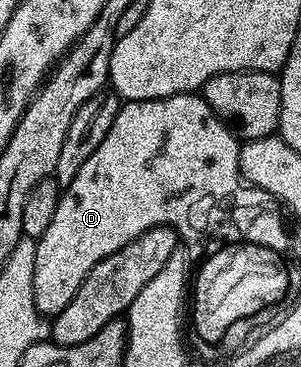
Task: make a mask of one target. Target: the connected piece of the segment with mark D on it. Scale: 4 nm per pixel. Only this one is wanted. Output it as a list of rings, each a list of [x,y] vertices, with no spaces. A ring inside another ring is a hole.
[[[180,92],[177,96],[167,96],[161,100],[129,100],[121,103],[118,114],[114,118],[114,126],[110,126],[110,130],[106,130],[106,138],[102,138],[98,150],[94,150],[94,154],[90,154],[90,158],[86,158],[82,170],[78,170],[78,174],[74,174],[74,182],[63,185],[58,210],[54,210],[54,222],[50,222],[46,234],[42,234],[36,241],[34,306],[40,311],[41,316],[55,318],[62,310],[66,310],[70,298],[74,298],[78,286],[82,286],[82,282],[88,277],[90,270],[94,270],[94,266],[98,266],[98,262],[102,262],[102,258],[110,258],[110,254],[122,250],[122,246],[126,246],[130,242],[134,242],[134,238],[146,234],[146,230],[163,224],[167,228],[188,228],[188,212],[192,212],[192,208],[196,208],[196,204],[212,204],[212,200],[220,200],[220,196],[224,196],[224,192],[228,192],[228,188],[232,188],[232,184],[236,184],[236,177],[240,175],[240,145],[241,141],[236,133],[224,123],[222,118],[218,118],[218,114],[214,114],[212,107],[204,101],[203,95],[196,92]]]

